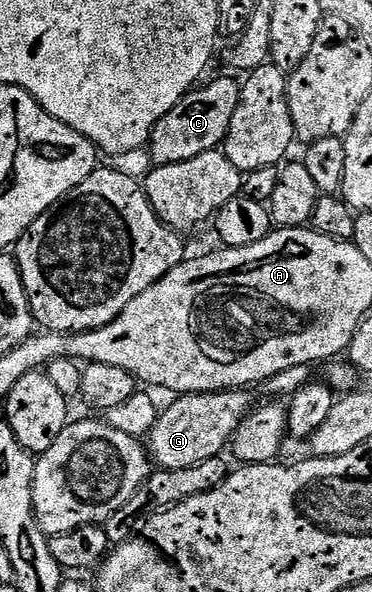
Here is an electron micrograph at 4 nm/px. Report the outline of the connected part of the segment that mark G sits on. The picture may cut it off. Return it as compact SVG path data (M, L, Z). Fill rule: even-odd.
M247 393L181 394L172 400L176 402L166 408L164 406L146 438L146 446L155 465L161 470L181 470L221 457L232 441L232 434L239 428L241 419L249 413L250 405L244 394Z

